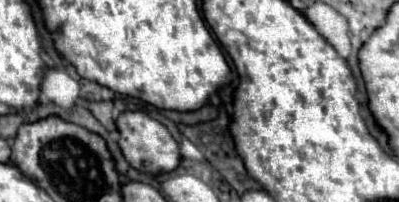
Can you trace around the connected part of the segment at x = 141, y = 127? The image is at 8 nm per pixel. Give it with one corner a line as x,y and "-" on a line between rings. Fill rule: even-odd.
123,112
117,118
117,130
121,134
119,138
119,148
125,156
125,160
139,172
157,176
173,172
179,162
181,162
181,152
179,152
179,142
171,136
171,132
155,118
151,118
145,112

